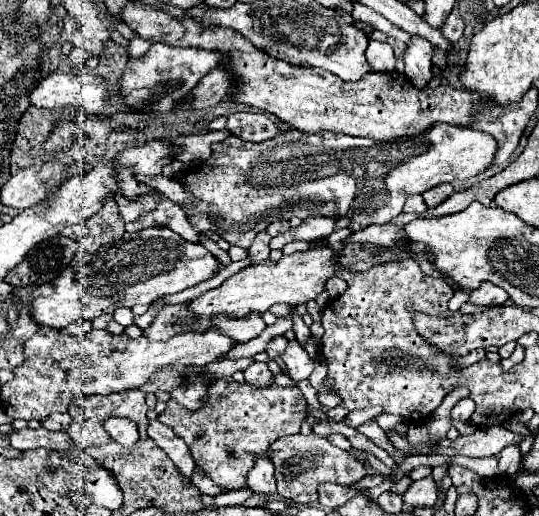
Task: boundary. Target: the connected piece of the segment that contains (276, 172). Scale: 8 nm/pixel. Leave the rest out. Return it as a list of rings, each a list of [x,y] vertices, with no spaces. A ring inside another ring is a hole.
[[[437,123],[433,125],[427,133],[419,135],[419,137],[405,137],[405,139],[395,139],[395,141],[387,141],[385,145],[383,143],[377,143],[377,141],[371,141],[367,137],[349,137],[349,135],[333,135],[333,133],[305,133],[305,131],[297,131],[297,129],[289,129],[289,131],[283,131],[279,133],[277,137],[269,139],[269,141],[261,141],[261,143],[249,143],[249,141],[243,141],[235,135],[229,135],[223,143],[213,143],[211,145],[211,157],[199,165],[193,165],[193,167],[187,167],[183,171],[183,175],[177,179],[185,191],[189,191],[193,195],[193,201],[191,203],[179,203],[179,207],[185,211],[189,223],[193,225],[193,229],[197,229],[199,233],[207,233],[207,231],[213,231],[217,233],[221,239],[225,239],[227,243],[231,245],[239,245],[243,249],[249,249],[255,235],[265,231],[271,223],[275,221],[289,221],[291,217],[299,217],[299,219],[307,219],[307,217],[313,217],[313,215],[325,215],[325,217],[349,217],[351,223],[349,223],[349,229],[351,231],[357,231],[357,229],[363,229],[371,223],[377,223],[377,225],[383,225],[383,223],[389,223],[391,219],[395,219],[401,211],[403,211],[403,205],[405,205],[405,199],[407,195],[415,195],[415,193],[425,193],[427,189],[433,189],[441,183],[451,183],[455,179],[469,179],[469,177],[475,177],[479,173],[483,173],[485,169],[491,167],[491,161],[493,161],[493,155],[497,151],[497,141],[483,133],[483,131],[475,131],[475,129],[469,129],[469,127],[453,127],[453,125],[445,125],[445,123]]]

